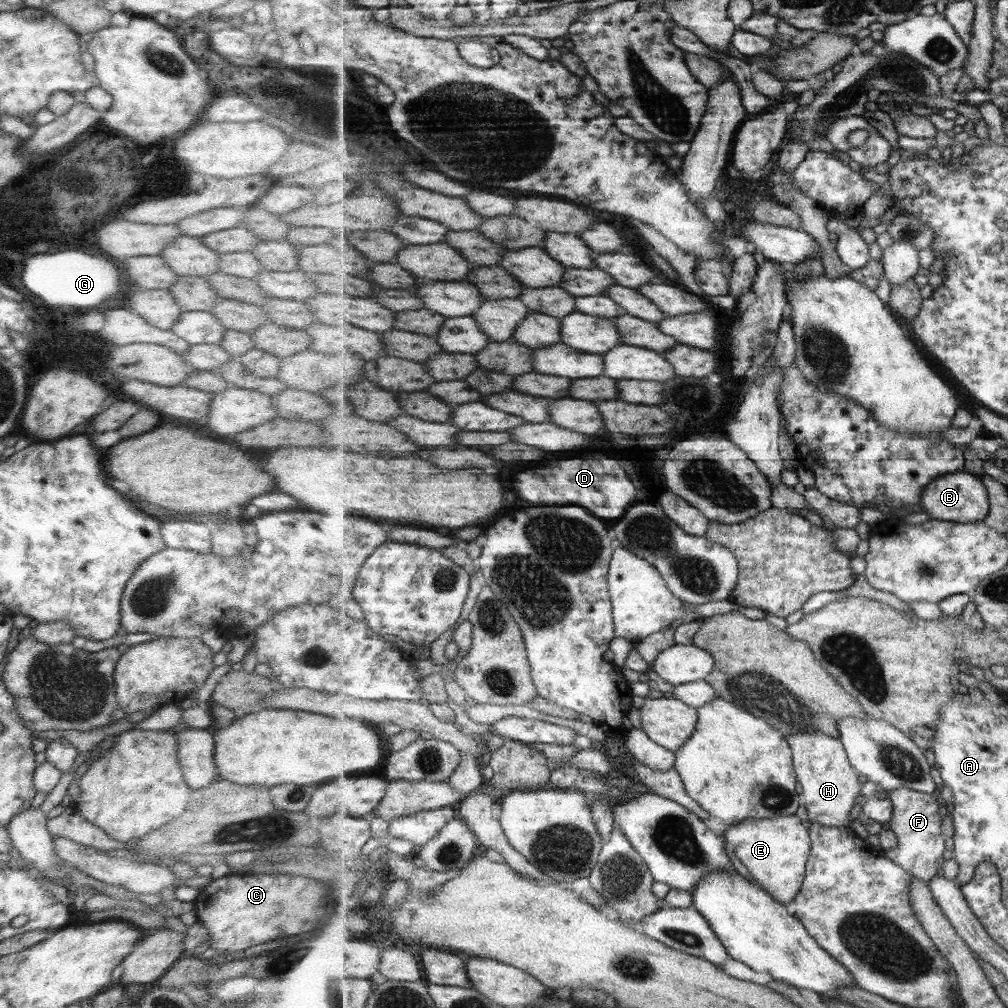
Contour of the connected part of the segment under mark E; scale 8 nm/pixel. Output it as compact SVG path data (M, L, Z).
M795 815L752 818L728 826L723 837L729 850L751 871L754 880L779 902L788 905L802 891L812 853L810 822Z

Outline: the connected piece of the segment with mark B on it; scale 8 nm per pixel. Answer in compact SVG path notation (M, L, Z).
M965 469L963 472L955 472L932 480L923 491L921 503L931 518L967 524L972 521L984 521L990 514L991 501L982 476L971 474Z

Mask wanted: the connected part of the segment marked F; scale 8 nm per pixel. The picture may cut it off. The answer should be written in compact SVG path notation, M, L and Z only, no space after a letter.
M898 788L890 791L890 794L895 806L895 816L887 826L898 836L898 847L884 852L895 864L928 884L934 876L943 872L942 867L939 867L939 860L946 857L951 846L949 838L943 834L941 804L933 794L912 788Z

